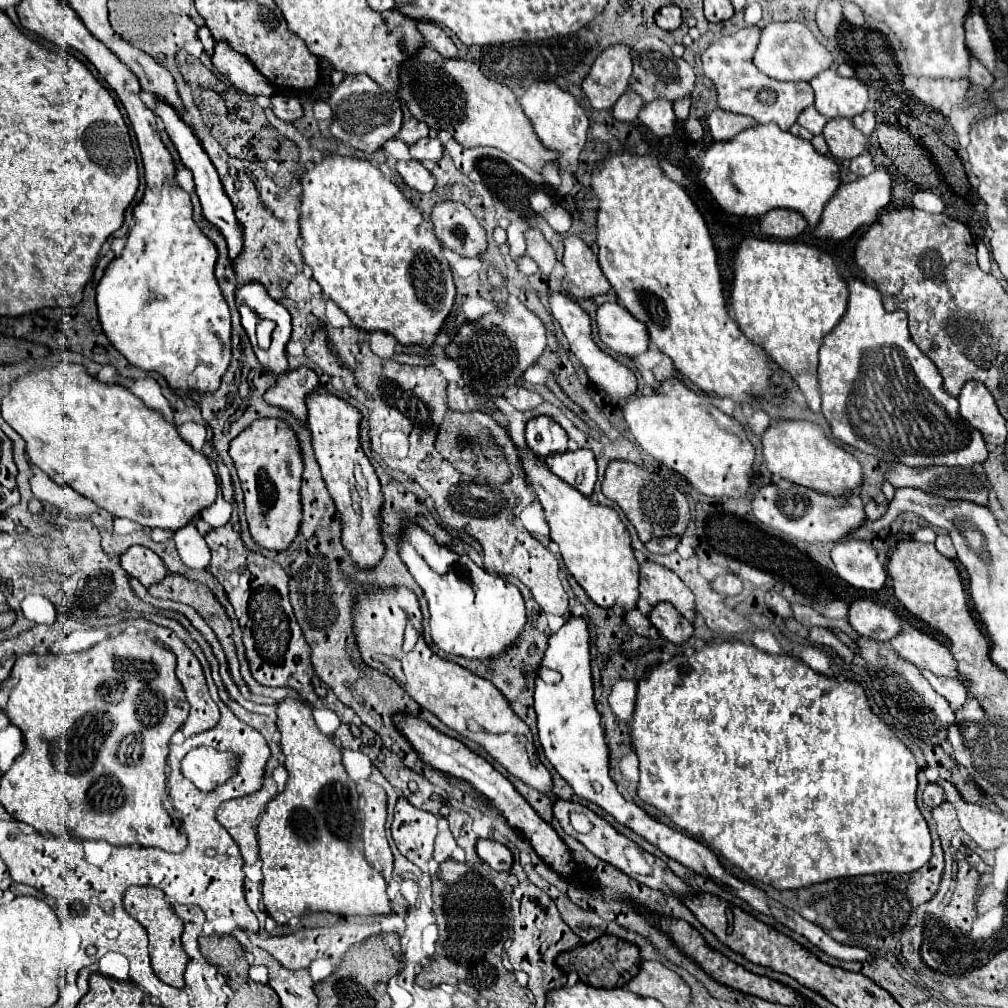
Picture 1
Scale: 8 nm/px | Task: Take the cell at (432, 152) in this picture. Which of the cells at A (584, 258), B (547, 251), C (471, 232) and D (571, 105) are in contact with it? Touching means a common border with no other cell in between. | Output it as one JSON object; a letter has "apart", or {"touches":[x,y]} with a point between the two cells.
{"A":"apart","B":"apart","C":"apart","D":"apart"}

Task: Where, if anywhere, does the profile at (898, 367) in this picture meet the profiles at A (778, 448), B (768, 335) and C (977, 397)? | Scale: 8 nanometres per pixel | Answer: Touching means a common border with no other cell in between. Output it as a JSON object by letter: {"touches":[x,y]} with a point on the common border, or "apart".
{"A":{"touches":[833,439]},"B":{"touches":[822,344]},"C":{"touches":[969,423]}}

